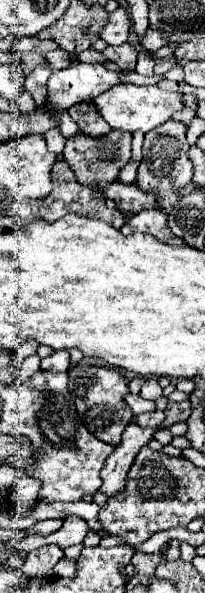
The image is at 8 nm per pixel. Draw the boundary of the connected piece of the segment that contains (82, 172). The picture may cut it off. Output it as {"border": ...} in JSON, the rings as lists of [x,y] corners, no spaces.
{"border":[[[109,131],[103,137],[91,137],[85,133],[77,133],[73,137],[67,137],[65,141],[65,149],[63,149],[63,157],[65,161],[71,165],[71,169],[77,175],[77,181],[87,185],[87,187],[95,187],[95,185],[105,185],[111,181],[117,181],[117,175],[121,171],[121,167],[125,167],[131,159],[131,139],[133,133],[129,131]]]}

